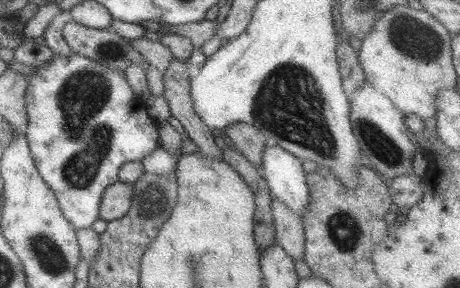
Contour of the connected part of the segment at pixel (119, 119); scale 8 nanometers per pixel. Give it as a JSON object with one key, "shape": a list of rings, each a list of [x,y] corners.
{"shape":[[[76,52],[66,57],[53,54],[48,63],[45,63],[43,66],[36,69],[34,74],[27,75],[27,80],[28,87],[25,91],[27,124],[24,127],[23,133],[28,140],[29,148],[34,163],[36,164],[36,169],[42,176],[44,182],[48,184],[48,187],[54,191],[64,218],[68,219],[76,230],[84,229],[84,227],[92,227],[94,222],[100,219],[98,218],[98,213],[100,211],[102,195],[104,195],[104,191],[106,191],[110,185],[119,182],[119,171],[122,165],[130,161],[141,160],[144,156],[152,153],[154,149],[160,147],[161,143],[157,126],[158,121],[147,112],[145,102],[139,99],[138,95],[134,94],[132,87],[126,80],[126,74],[124,71],[105,67],[103,63]]]}

